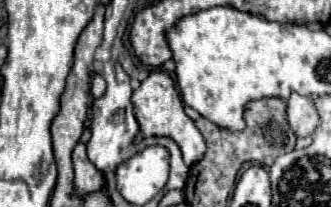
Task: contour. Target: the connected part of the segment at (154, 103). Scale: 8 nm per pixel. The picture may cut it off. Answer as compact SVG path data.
M165 71L149 73L149 77L141 83L141 87L137 91L133 91L131 103L133 103L133 113L135 113L135 119L139 121L139 129L141 129L143 137L169 137L169 139L173 139L179 145L179 149L183 153L183 161L187 165L193 165L195 161L199 161L203 157L205 139L203 139L201 131L195 127L195 123L185 115L183 101L175 89L175 83Z

